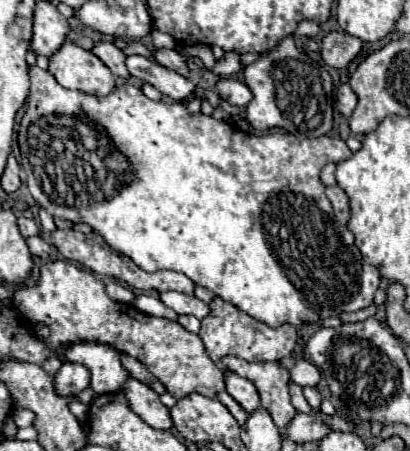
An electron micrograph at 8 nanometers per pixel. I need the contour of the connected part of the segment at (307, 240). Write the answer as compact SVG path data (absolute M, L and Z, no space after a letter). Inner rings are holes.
M30 66L30 70L28 70L28 74L30 74L30 80L32 80L32 92L30 92L30 96L28 96L28 110L26 110L26 112L24 112L24 116L22 116L22 122L20 122L20 130L18 130L18 144L20 144L20 152L22 152L22 160L20 160L20 164L22 164L22 168L24 168L24 172L26 172L26 186L28 186L28 190L30 190L30 194L32 194L32 196L34 196L34 200L36 200L36 202L38 202L38 204L40 204L40 206L42 206L42 208L44 208L44 210L46 210L46 212L48 212L48 214L52 214L52 216L54 216L54 218L64 218L64 220L70 220L70 222L74 222L74 224L82 224L82 222L84 222L84 224L90 224L90 226L92 226L92 228L94 228L94 230L96 230L96 232L98 232L98 234L100 234L100 236L102 236L102 238L104 238L104 240L106 240L106 242L108 242L108 244L110 244L110 246L112 246L112 248L114 248L114 250L116 250L116 252L120 252L120 254L124 254L124 256L128 256L128 258L130 258L130 260L132 260L132 262L136 262L136 264L138 264L138 266L140 266L140 268L142 268L142 270L146 270L146 272L156 272L156 270L176 270L176 272L184 272L184 274L186 274L186 276L188 276L188 278L190 278L190 280L192 280L192 282L194 282L194 284L198 284L198 286L204 286L204 288L208 288L208 290L212 290L212 292L214 292L214 294L216 294L216 296L220 296L220 298L224 298L224 300L226 300L226 302L230 302L230 304L234 304L234 306L236 306L236 308L240 308L240 310L242 310L242 312L246 312L246 314L250 314L250 316L252 316L252 318L256 318L256 320L260 320L260 322L264 322L264 324L268 324L268 326L280 326L280 324L286 324L286 322L288 322L288 324L294 324L294 326L300 326L300 324L312 324L312 322L316 322L316 320L320 320L320 316L336 316L336 314L340 314L340 312L356 312L356 310L362 310L362 308L368 308L368 306L372 306L372 298L374 298L374 292L376 292L376 290L378 290L378 284L380 284L380 274L378 274L378 268L376 268L376 266L370 266L370 264L366 264L366 262L364 262L364 260L362 260L362 256L360 256L360 250L358 250L358 248L356 248L356 246L354 246L354 234L350 234L350 230L348 230L348 228L346 228L346 226L342 226L342 224L338 224L338 222L334 222L334 212L332 212L332 206L330 206L330 202L328 202L328 198L326 198L326 194L324 194L324 184L322 184L322 182L320 182L320 172L322 172L322 168L324 168L324 166L326 166L326 164L328 164L328 162L334 162L334 164L338 164L338 162L344 162L344 160L346 160L346 158L350 158L350 156L352 156L352 150L350 150L350 148L348 148L348 146L346 146L346 142L344 142L344 140L340 140L340 138L330 138L330 136L320 136L320 138L306 138L306 136L294 136L294 134L286 134L286 132L274 132L274 134L272 134L272 132L268 132L268 134L262 134L262 136L254 136L254 134L244 134L244 132L242 132L242 130L238 130L238 128L234 128L234 126L230 126L230 124L226 124L226 122L218 122L218 120L214 120L214 118L212 118L212 116L204 116L204 114L190 114L190 112L188 112L188 110L186 110L186 106L182 106L182 102L174 102L174 100L160 100L160 102L156 102L156 100L150 100L150 98L146 98L146 96L144 96L144 94L142 94L142 90L140 90L140 88L136 88L136 86L134 86L134 84L124 84L124 86L120 86L120 88L114 88L114 90L112 90L112 92L110 92L110 94L108 94L108 96L102 96L102 98L96 98L96 96L88 96L88 94L82 94L82 92L74 92L74 90L68 90L68 88L62 88L62 86L60 86L60 84L58 84L58 82L56 82L56 78L54 78L54 76L52 76L52 74L50 74L50 72L48 72L48 70L42 70L42 68L38 68L38 66ZM52 114L64 114L64 116L72 116L72 118L78 118L78 116L82 116L82 118L84 118L84 116L86 116L86 118L88 118L88 120L90 120L90 122L92 122L92 124L94 124L94 126L96 126L96 128L98 128L98 130L102 130L102 132L104 132L104 136L106 136L106 138L108 138L108 144L110 144L110 148L112 148L112 150L116 150L116 152L120 152L120 154L122 154L122 156L124 156L124 158L126 158L126 160L128 160L128 172L130 172L130 182L126 182L126 186L122 186L122 190L112 190L112 192L104 192L104 198L102 198L102 200L96 200L96 196L94 196L94 194L90 194L90 192L88 192L88 190L86 190L86 182L84 182L84 180L86 180L86 178L82 178L82 176L84 176L84 174L86 174L86 166L82 166L82 164L78 164L78 162L76 162L76 172L78 172L78 174L76 174L76 176L74 176L74 172L72 172L72 176L70 176L70 174L68 174L68 166L70 166L70 162L72 162L72 154L68 154L68 152L66 152L66 150L68 150L68 144L70 144L70 140L64 140L64 138L62 138L62 134L60 134L60 130L58 130L58 128L48 128L48 116L52 116ZM28 130L34 130L34 134L46 134L46 138L52 138L52 140L30 140L30 146L32 146L32 152L36 152L36 154L38 154L38 156L40 156L40 154L44 154L44 158L46 158L46 160L48 160L48 162L46 162L46 160L44 160L44 162L40 162L40 164L38 164L38 162L34 162L34 160L32 160L32 158L28 158ZM50 158L52 158L52 160L54 160L54 162L56 162L56 166L58 166L58 168L60 168L60 166L62 166L62 164L64 164L64 172L56 172L56 166L54 166L54 164L52 164L52 160L50 160ZM250 182L252 182L252 184L264 184L264 182L266 182L266 188L260 188L260 190L256 190L256 188L254 188L254 186L250 186Z

